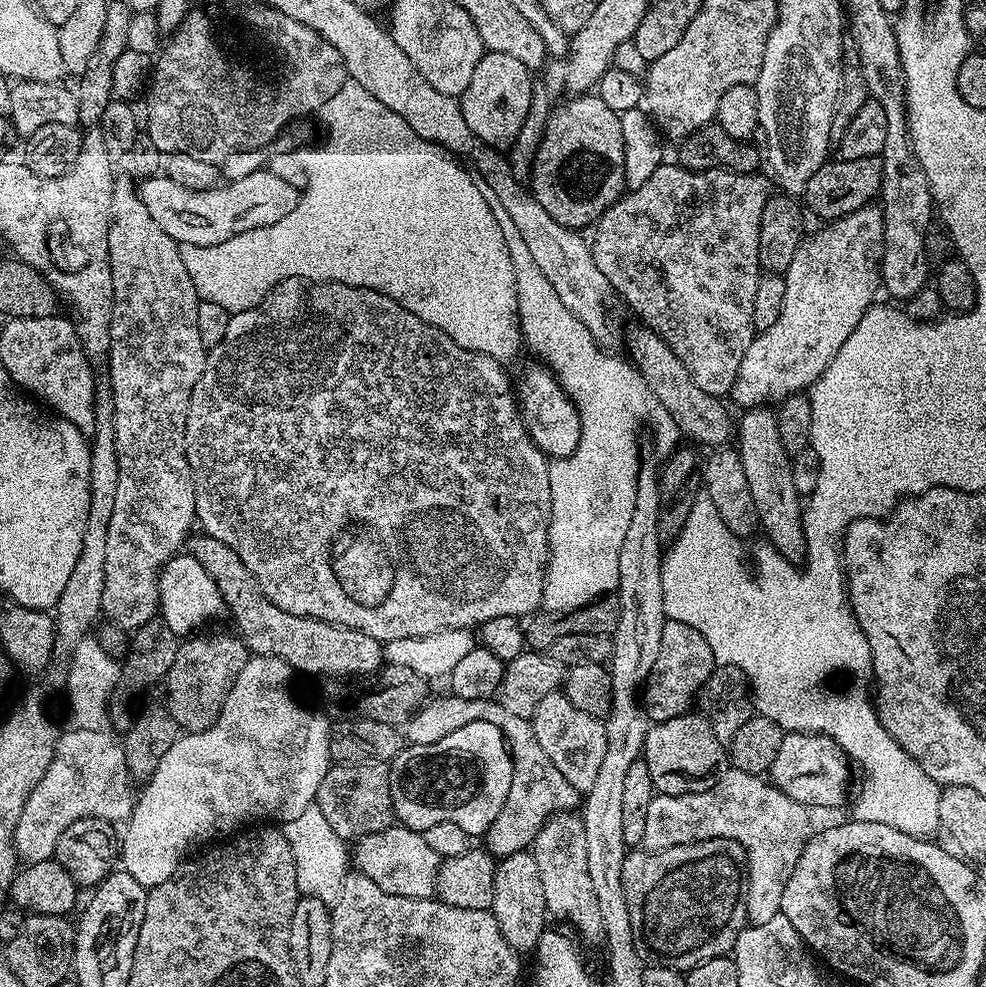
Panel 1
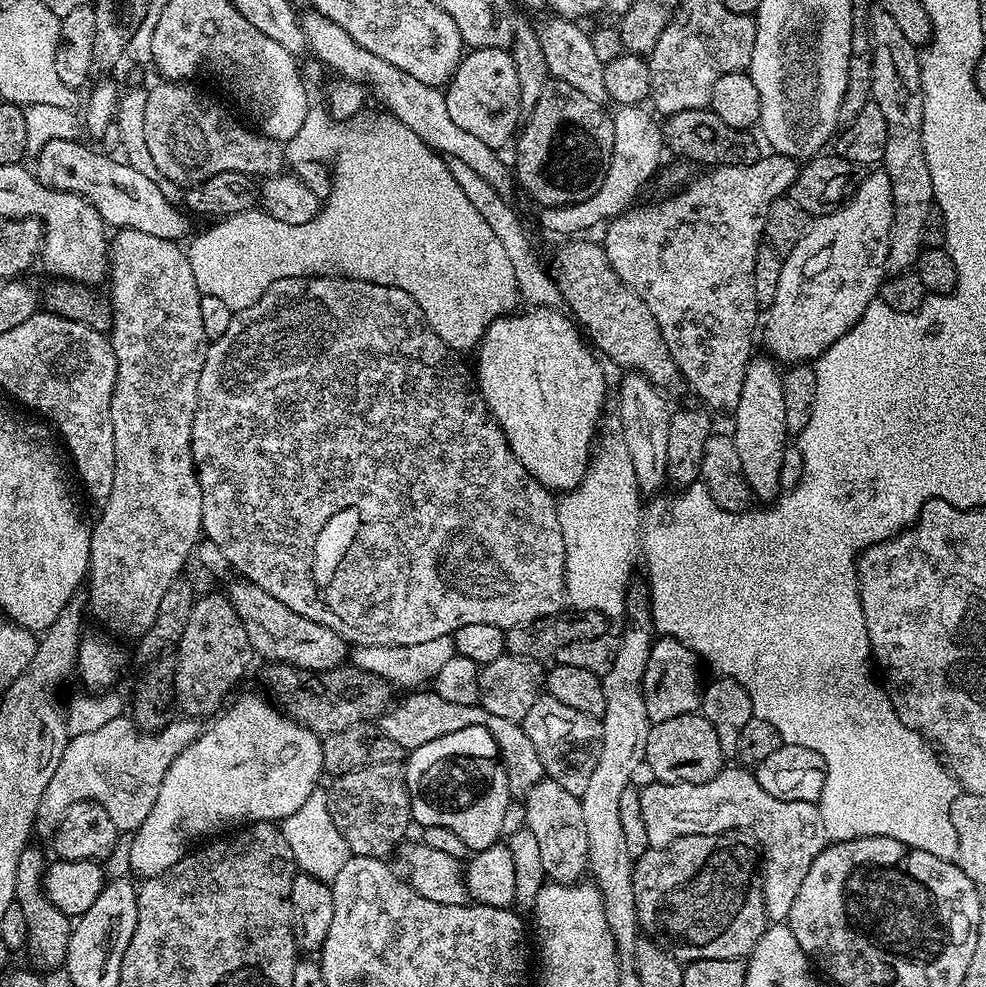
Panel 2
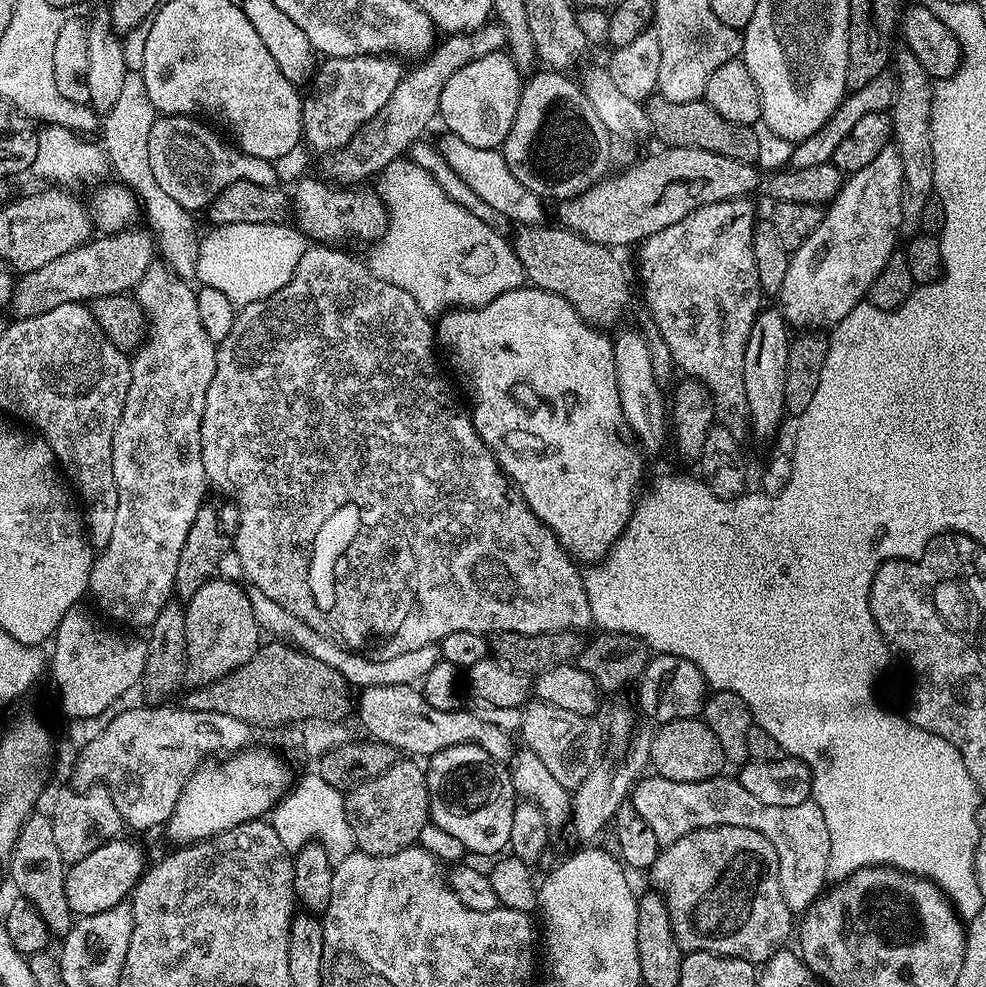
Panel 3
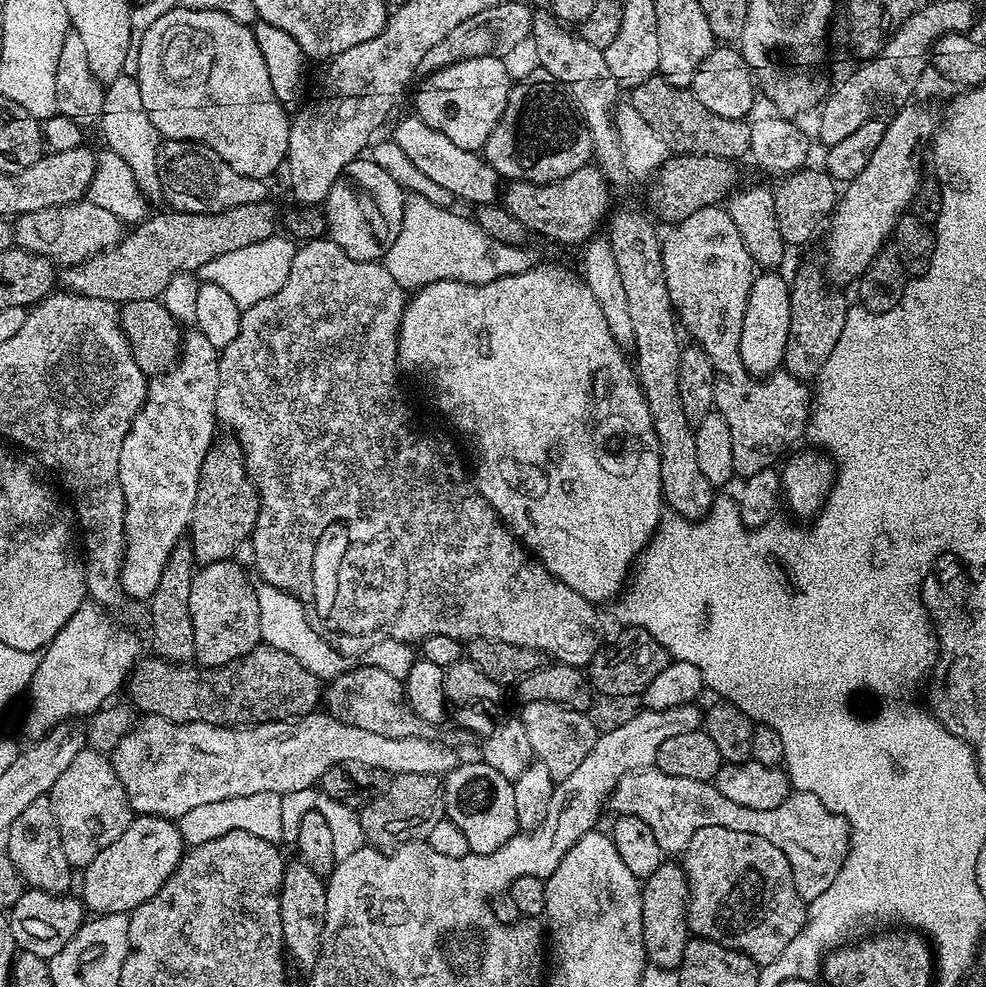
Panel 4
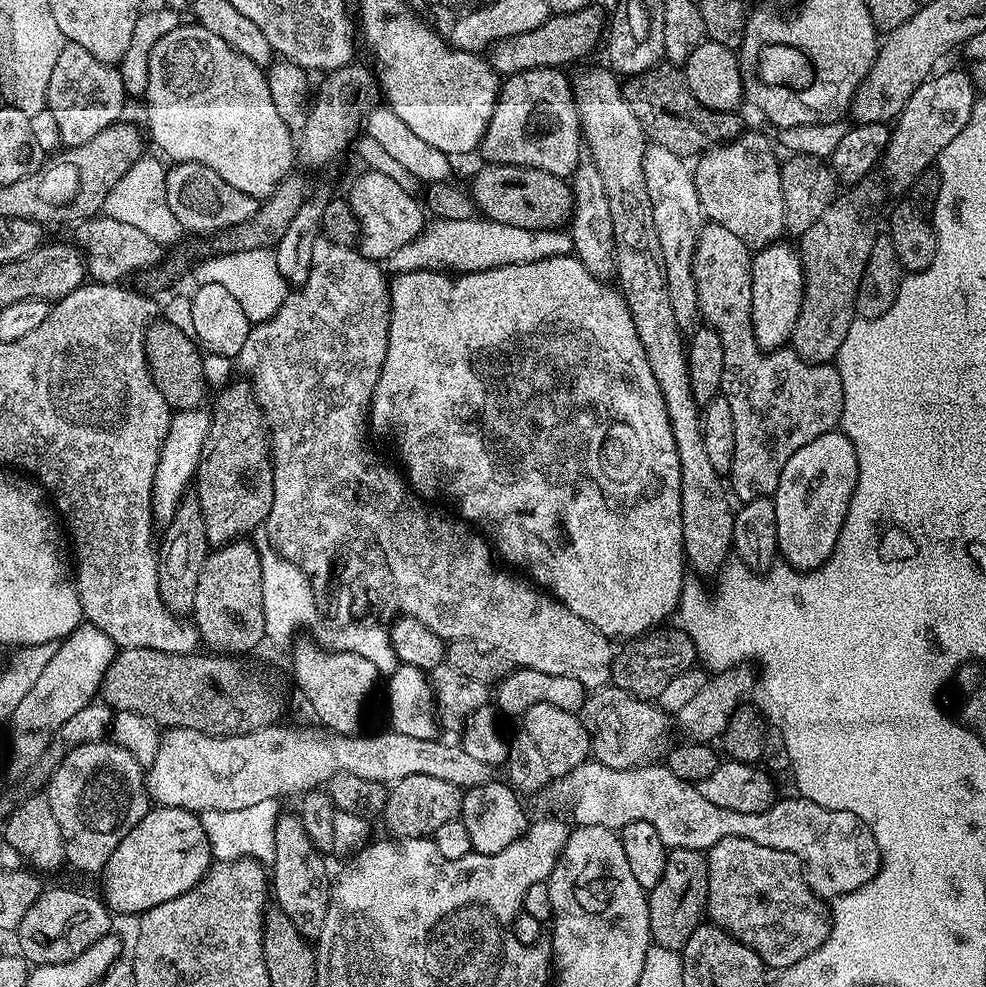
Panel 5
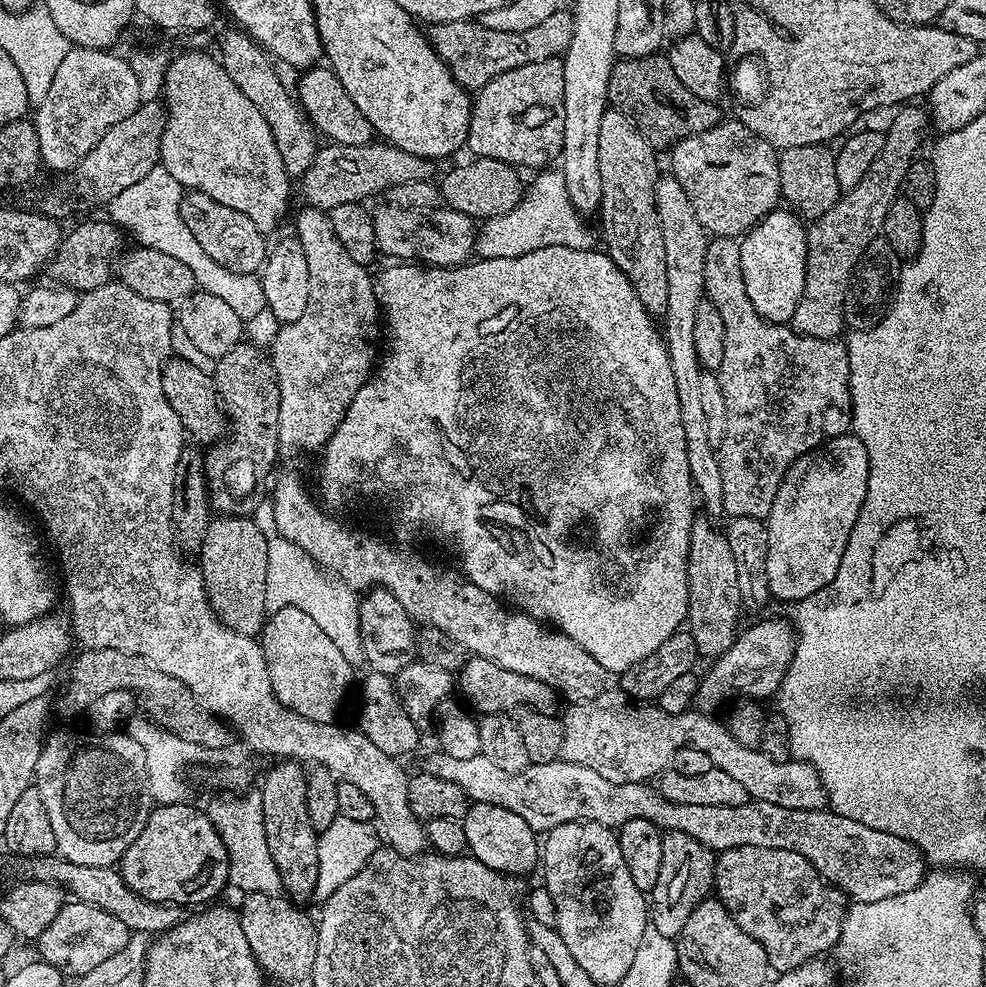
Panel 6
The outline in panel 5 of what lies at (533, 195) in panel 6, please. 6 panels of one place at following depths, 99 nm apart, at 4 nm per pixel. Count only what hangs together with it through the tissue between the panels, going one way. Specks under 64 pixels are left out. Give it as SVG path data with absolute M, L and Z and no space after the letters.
M477 218L475 220L433 219L425 223L412 241L393 256L386 264L393 273L401 272L439 272L463 274L465 272L485 272L507 264L529 264L555 256L567 256L572 252L572 237L560 228L542 228L540 230L522 230L518 226L502 226L493 220Z

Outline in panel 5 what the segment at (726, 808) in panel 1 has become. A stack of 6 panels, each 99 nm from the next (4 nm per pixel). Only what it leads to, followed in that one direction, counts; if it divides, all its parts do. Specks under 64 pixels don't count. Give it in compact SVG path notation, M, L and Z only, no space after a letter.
M585 762L573 772L559 777L551 785L552 800L560 808L572 811L573 825L602 826L619 830L630 822L650 822L662 838L665 848L689 848L695 852L713 848L722 838L750 838L758 846L770 846L774 850L786 850L800 859L804 865L804 877L810 890L821 900L831 902L838 896L845 896L868 884L880 869L880 851L870 831L861 820L846 810L830 810L803 798L796 800L777 799L769 808L758 814L738 814L738 810L725 810L714 806L714 802L702 798L697 785L679 780L663 763L645 764L643 768L607 768L599 762Z

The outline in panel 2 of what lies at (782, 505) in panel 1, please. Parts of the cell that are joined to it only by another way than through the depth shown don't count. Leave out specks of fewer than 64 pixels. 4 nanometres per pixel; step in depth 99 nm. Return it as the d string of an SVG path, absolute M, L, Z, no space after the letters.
M767 355L759 356L749 360L746 366L742 398L738 398L734 413L736 421L732 424L730 435L738 450L738 459L742 462L742 474L753 497L760 502L772 502L782 492L782 458L790 446L790 433L786 426L786 398L782 390L781 369L777 361Z

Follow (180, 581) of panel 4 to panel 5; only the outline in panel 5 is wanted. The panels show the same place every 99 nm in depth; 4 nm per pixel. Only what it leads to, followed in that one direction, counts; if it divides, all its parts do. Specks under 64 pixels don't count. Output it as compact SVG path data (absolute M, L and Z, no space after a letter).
M186 494L180 500L174 518L163 525L164 544L159 545L158 559L158 594L162 602L177 616L184 618L194 606L194 590L198 586L198 574L206 562L210 545L206 538L206 522L202 522L202 506L195 494Z

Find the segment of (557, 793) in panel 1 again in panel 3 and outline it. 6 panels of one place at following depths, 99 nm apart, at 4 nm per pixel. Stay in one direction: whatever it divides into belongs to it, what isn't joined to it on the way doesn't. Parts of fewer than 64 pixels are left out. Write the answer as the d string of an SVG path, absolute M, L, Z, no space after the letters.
M371 684L359 693L358 712L359 708L360 724L368 731L365 733L371 739L394 746L397 753L407 754L412 758L430 758L438 754L444 745L465 742L482 746L486 754L501 762L511 761L514 755L513 733L509 729L494 726L494 722L485 722L483 718L478 718L478 714L460 706L454 710L438 710L430 706L430 702L426 702L419 687L410 684Z

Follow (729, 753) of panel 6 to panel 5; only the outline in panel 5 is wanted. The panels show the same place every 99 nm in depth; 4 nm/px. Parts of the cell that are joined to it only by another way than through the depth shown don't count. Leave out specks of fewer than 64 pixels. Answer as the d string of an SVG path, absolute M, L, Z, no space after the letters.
M615 686L595 689L585 699L578 713L588 731L590 752L607 768L643 768L657 759L660 743L668 736L669 713L655 703L631 696L626 690Z

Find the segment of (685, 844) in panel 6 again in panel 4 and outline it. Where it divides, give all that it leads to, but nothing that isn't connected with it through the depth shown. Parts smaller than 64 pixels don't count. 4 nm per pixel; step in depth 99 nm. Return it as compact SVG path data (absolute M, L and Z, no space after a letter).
M662 862L642 881L642 942L647 963L653 968L679 969L686 950L688 931L688 879L679 863Z

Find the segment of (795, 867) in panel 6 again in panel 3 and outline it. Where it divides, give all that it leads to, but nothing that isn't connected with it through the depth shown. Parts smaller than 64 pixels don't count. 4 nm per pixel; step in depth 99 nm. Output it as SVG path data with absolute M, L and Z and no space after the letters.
M714 826L699 828L673 844L665 844L653 862L650 875L651 887L660 893L670 914L670 926L680 951L713 952L719 956L742 958L757 966L767 964L780 944L794 932L794 914L782 898L782 886L778 874L778 854L774 846L758 830L742 826Z

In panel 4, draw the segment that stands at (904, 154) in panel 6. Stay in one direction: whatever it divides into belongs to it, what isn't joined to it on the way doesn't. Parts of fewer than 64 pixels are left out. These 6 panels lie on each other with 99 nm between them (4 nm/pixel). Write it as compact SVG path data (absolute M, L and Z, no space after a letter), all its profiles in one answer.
M804 264L796 272L796 277L791 277L790 287L790 334L786 338L786 354L782 365L783 371L790 373L794 378L805 382L812 382L819 377L822 366L826 366L826 358L834 351L838 338L842 335L842 326L846 326L846 314L850 301L843 296L843 291L837 290L830 283L825 269L816 264Z

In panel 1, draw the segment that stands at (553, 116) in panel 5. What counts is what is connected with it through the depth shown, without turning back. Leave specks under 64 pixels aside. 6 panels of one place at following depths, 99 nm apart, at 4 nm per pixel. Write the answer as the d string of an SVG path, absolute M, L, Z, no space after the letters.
M595 94L573 95L571 98L568 98L568 101L566 101L565 104L557 103L555 107L553 107L552 113L548 115L548 125L544 131L542 146L538 146L538 154L534 160L534 166L532 167L530 191L538 202L542 202L543 208L546 209L546 214L550 214L550 218L554 218L554 222L558 222L567 228L584 230L584 227L586 227L587 224L588 227L595 225L596 221L600 219L600 215L603 214L611 204L616 203L621 196L625 195L624 146L620 115L621 113L610 110L610 106L606 106L606 102L602 102L600 97Z

